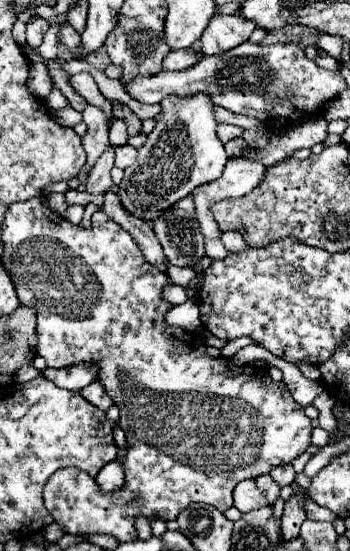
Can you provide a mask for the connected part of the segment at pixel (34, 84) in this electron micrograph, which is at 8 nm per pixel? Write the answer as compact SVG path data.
M34 61L30 65L30 77L28 77L28 89L36 99L44 99L52 89L52 77L48 75L46 63Z

